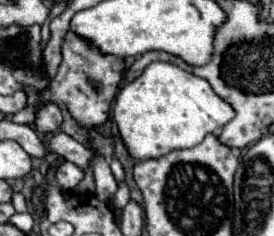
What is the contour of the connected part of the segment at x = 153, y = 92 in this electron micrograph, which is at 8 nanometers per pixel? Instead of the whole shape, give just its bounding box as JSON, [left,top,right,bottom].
[113,61,235,161]

